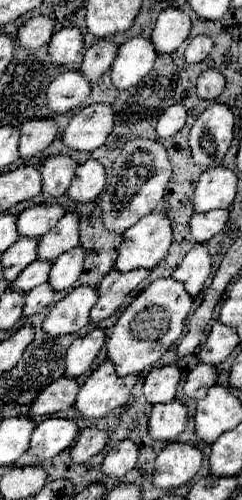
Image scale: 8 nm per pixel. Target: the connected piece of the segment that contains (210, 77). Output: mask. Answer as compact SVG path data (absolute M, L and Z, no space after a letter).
M205 71L199 75L197 95L199 95L199 99L215 101L223 93L223 87L225 87L225 79L219 71Z

